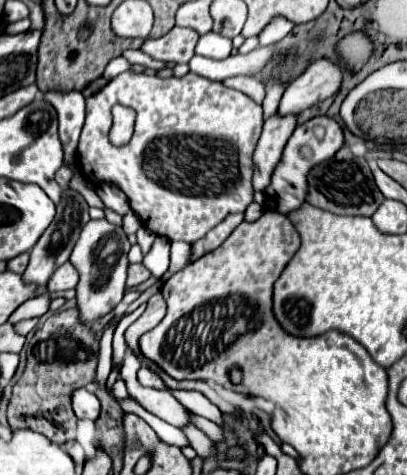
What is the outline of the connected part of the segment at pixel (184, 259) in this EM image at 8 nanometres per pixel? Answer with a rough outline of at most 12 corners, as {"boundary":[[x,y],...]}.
{"boundary":[[171,244],[171,266],[163,282],[173,272],[189,266],[193,244]]}

